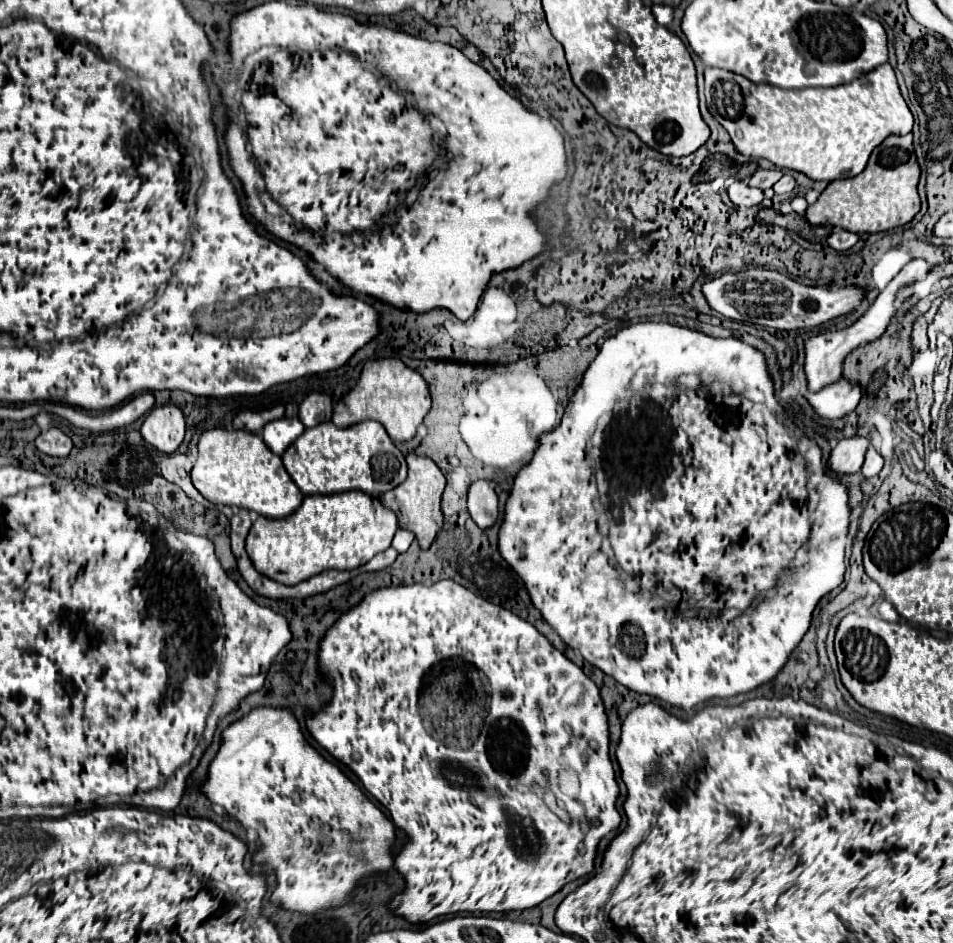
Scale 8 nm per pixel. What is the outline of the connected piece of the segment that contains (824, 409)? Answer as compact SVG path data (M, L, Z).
M840 379L834 385L828 385L816 393L808 393L806 399L816 415L822 419L834 421L852 413L862 397L860 385L850 383L848 379Z

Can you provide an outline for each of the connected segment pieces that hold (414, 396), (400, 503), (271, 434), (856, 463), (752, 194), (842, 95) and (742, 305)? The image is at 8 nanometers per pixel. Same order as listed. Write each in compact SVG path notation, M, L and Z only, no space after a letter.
M372 359L366 361L356 387L334 407L332 423L336 427L350 427L374 419L386 427L392 441L408 441L416 435L416 429L428 411L430 391L422 375L406 367L400 359Z
M408 455L406 463L408 463L408 477L406 477L406 481L402 485L398 485L396 489L386 491L382 495L382 503L398 515L400 529L412 531L416 535L420 547L428 549L432 545L436 533L444 525L444 515L442 515L442 509L440 509L440 497L442 497L446 479L444 479L442 471L438 469L438 465L432 459L428 459L428 457Z
M282 417L278 421L270 421L264 427L264 443L268 445L268 449L276 455L282 455L300 435L302 435L304 427L300 423L298 417Z
M850 437L840 439L838 445L832 449L826 467L838 475L858 473L862 467L862 459L866 455L866 449L870 447L870 441L864 437Z
M734 181L728 187L728 197L738 207L754 207L754 205L760 205L762 199L764 199L762 191L754 189L754 187L748 187L746 181Z
M882 63L866 75L856 77L852 83L830 89L780 89L774 85L756 85L742 75L712 69L704 71L706 77L706 103L712 117L730 133L738 153L748 157L762 157L781 169L794 169L810 179L834 181L858 175L872 153L872 149L886 139L886 135L906 135L912 131L914 117L900 95L894 69Z
M744 267L738 273L724 273L712 281L706 281L702 291L710 307L716 309L720 315L734 321L774 327L780 331L812 329L834 317L848 315L866 297L866 289L858 285L846 285L840 291L808 287L786 275L780 275L778 271L770 271L764 267Z

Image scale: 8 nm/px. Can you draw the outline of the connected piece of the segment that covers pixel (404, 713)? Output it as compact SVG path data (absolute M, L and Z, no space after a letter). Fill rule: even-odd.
M452 579L438 581L430 587L420 583L386 587L372 591L370 595L364 597L360 605L356 605L352 611L340 617L340 621L322 639L318 659L320 669L334 677L336 687L330 703L326 703L322 711L318 711L316 715L310 713L306 715L310 735L332 757L346 763L360 777L366 791L374 795L390 811L390 817L396 823L396 827L406 831L410 837L410 841L396 857L396 869L406 879L404 893L394 897L394 901L398 903L396 915L402 915L412 923L424 923L438 915L448 915L456 911L476 913L476 911L526 909L542 903L544 899L560 891L568 881L594 871L598 841L608 833L614 833L622 821L616 809L620 789L608 755L608 723L604 705L594 681L588 679L582 673L582 669L576 667L572 661L568 661L556 647L552 647L550 641L542 633L538 633L528 621L516 617L512 611L506 611L474 595L470 589L458 585ZM576 687L582 687L582 691L578 695L572 695L572 689ZM504 689L510 691L510 697L502 695ZM546 791L552 791L556 803L568 813L570 821L562 821L558 815L552 813L552 809L544 803Z

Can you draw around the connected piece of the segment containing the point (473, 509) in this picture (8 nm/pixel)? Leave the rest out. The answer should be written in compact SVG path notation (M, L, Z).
M484 479L474 481L468 489L468 511L480 529L490 529L498 519L498 497Z

